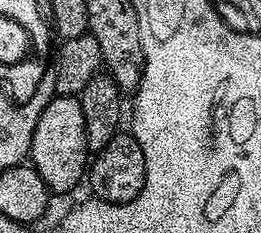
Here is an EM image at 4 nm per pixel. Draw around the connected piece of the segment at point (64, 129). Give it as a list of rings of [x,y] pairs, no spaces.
[[[56,95],[40,107],[34,129],[30,165],[42,177],[49,192],[67,195],[68,191],[86,179],[90,167],[90,152],[86,145],[86,124],[82,105],[74,95]]]

